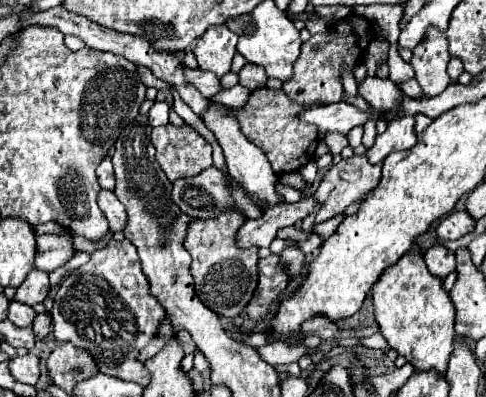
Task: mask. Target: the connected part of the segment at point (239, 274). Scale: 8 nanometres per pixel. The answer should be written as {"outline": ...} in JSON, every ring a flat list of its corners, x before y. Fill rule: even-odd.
{"outline":[[228,211,226,215,218,215,218,219,210,221,192,221,188,227,188,235,184,241,186,251,192,255,192,275,196,281,196,295,200,301,218,313,220,317,236,317,240,315,252,299,258,281,258,247,240,249,234,247,234,231,244,223,242,215,234,215]]}

